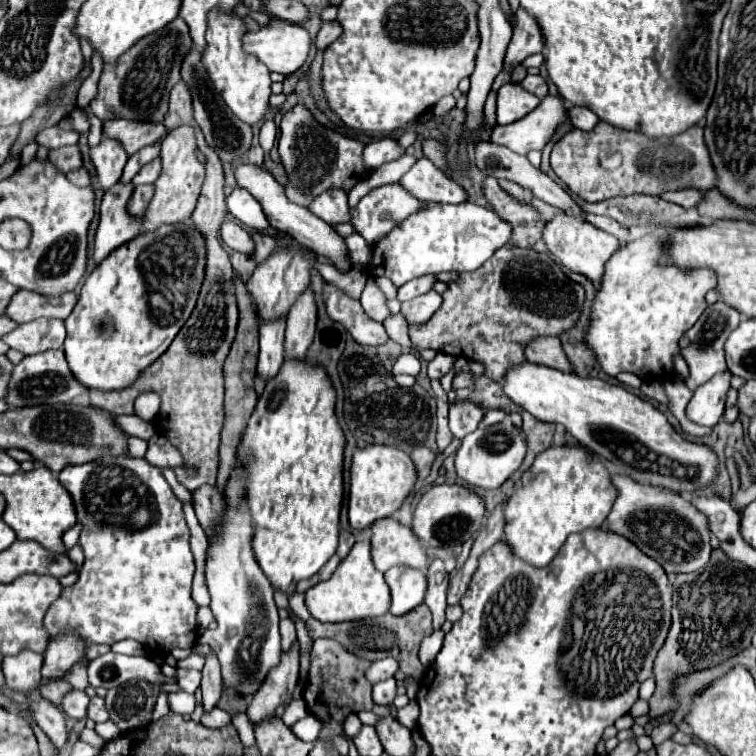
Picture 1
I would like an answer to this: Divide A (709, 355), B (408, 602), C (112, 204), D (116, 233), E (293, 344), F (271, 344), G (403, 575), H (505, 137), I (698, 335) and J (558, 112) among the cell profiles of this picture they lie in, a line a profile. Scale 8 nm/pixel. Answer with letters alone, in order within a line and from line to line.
A I
B G
C D
E
F
H J

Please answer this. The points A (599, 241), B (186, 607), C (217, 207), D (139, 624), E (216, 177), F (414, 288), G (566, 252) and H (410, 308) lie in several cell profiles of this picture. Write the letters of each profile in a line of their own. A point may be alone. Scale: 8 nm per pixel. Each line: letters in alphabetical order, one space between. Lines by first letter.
A G
B D
C E
F
H

